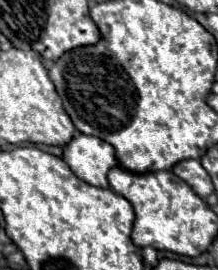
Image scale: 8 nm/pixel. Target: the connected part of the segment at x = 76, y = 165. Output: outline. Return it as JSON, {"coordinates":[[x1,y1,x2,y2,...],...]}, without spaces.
{"coordinates":[[77,132,75,138,63,148,63,160,77,178,99,188,109,188,107,174,113,166,117,166,115,148,111,144,81,132]]}

